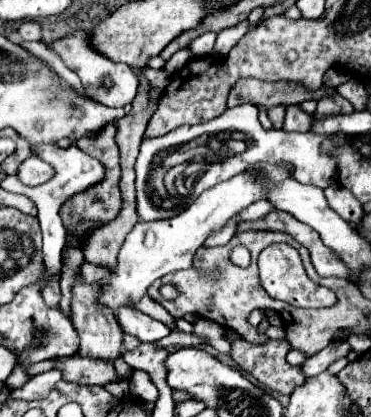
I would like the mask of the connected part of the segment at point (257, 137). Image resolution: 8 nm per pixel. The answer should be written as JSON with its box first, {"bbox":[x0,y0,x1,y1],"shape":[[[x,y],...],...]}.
{"bbox":[137,103,335,221],"shape":[[[243,103],[227,109],[221,117],[205,125],[185,125],[163,137],[145,137],[141,141],[137,171],[137,213],[143,221],[169,219],[185,211],[205,189],[231,179],[257,161],[287,163],[295,169],[299,183],[325,189],[335,175],[333,159],[321,153],[321,141],[329,135],[287,133],[283,129],[265,131],[259,123],[259,109]]]}

